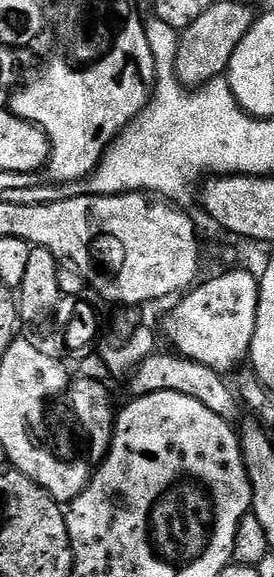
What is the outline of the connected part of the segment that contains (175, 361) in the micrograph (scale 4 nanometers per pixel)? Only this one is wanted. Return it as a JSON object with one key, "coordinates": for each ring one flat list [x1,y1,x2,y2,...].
{"coordinates":[[156,351,150,355,140,366,138,366,128,378,130,394,133,397,146,397,159,391,175,391,179,395,191,395,191,399,199,399,203,407,215,411,227,422,236,422,236,417,243,413,243,405,238,394,228,385,226,378,216,373,211,367,203,363,195,363,195,359,187,359,176,351,162,353]]}

